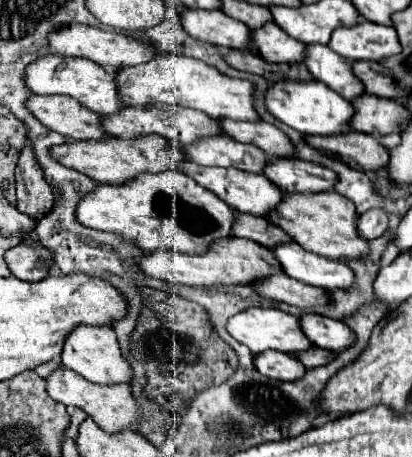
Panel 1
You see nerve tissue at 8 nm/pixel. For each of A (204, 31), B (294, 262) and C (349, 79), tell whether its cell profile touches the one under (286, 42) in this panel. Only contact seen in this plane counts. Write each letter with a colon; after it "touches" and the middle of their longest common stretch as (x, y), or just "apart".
A: touches (251, 40)
B: apart
C: touches (306, 53)

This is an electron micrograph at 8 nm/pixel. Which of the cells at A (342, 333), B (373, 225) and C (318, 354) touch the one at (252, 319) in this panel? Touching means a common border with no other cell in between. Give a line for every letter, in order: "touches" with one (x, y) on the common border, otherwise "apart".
A: touches (305, 332)
B: apart
C: touches (305, 350)

